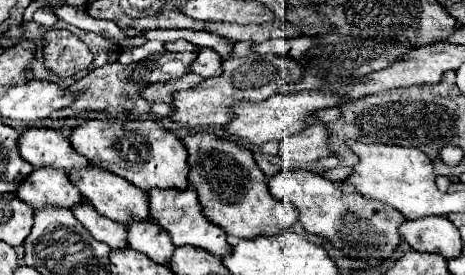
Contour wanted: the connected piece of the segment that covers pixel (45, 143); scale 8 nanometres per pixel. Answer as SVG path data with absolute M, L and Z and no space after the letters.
M48 127L22 129L18 137L18 149L20 155L32 163L32 167L58 167L72 171L88 163L74 151L60 131Z

